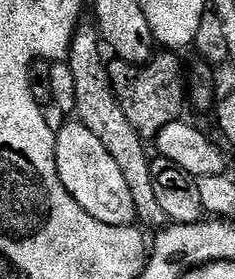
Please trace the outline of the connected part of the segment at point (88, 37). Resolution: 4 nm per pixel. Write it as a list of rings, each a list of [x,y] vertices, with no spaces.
[[[81,26],[77,29],[75,37],[71,39],[71,53],[67,55],[65,61],[73,72],[73,83],[77,90],[77,106],[74,115],[78,123],[85,125],[101,141],[101,146],[109,150],[113,162],[117,162],[117,167],[121,169],[121,174],[129,186],[129,194],[133,194],[138,223],[144,229],[158,230],[168,223],[168,218],[165,210],[161,210],[157,202],[157,194],[153,191],[152,157],[147,156],[147,148],[143,145],[146,144],[144,137],[139,136],[137,130],[133,130],[129,118],[125,118],[107,73],[108,61],[103,60],[104,49],[101,47],[99,29],[95,26],[90,27]]]

